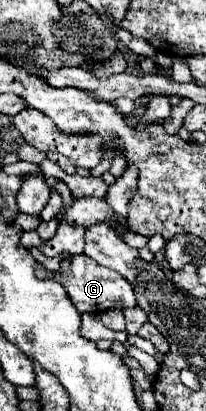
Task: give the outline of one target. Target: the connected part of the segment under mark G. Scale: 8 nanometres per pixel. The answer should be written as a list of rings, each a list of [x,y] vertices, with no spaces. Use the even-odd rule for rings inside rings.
[[[85,254],[71,256],[71,262],[73,262],[73,268],[65,270],[61,280],[63,280],[63,286],[65,286],[71,302],[75,304],[75,308],[81,314],[83,312],[105,312],[109,308],[123,310],[123,308],[131,308],[131,306],[137,304],[131,284],[119,272],[95,264],[95,260],[91,260]]]

